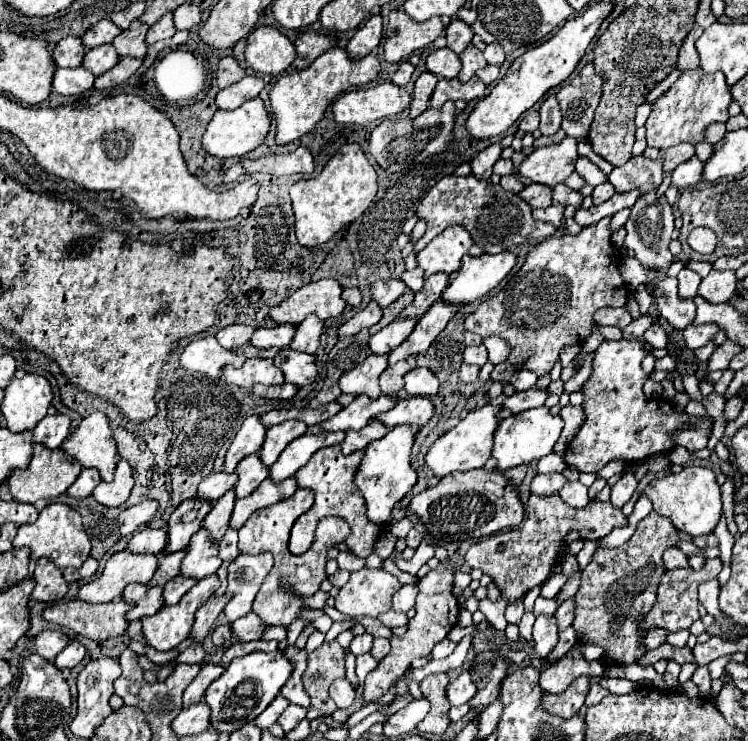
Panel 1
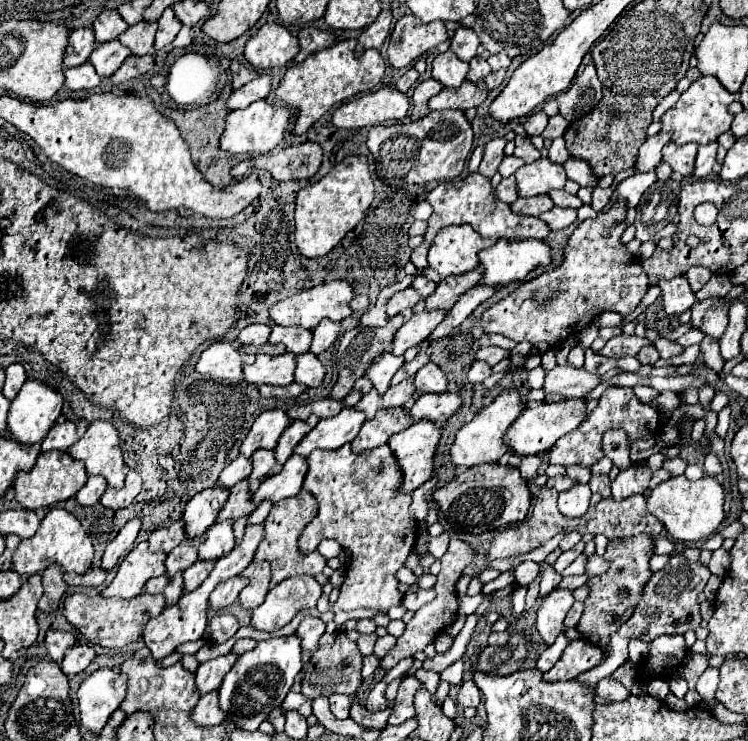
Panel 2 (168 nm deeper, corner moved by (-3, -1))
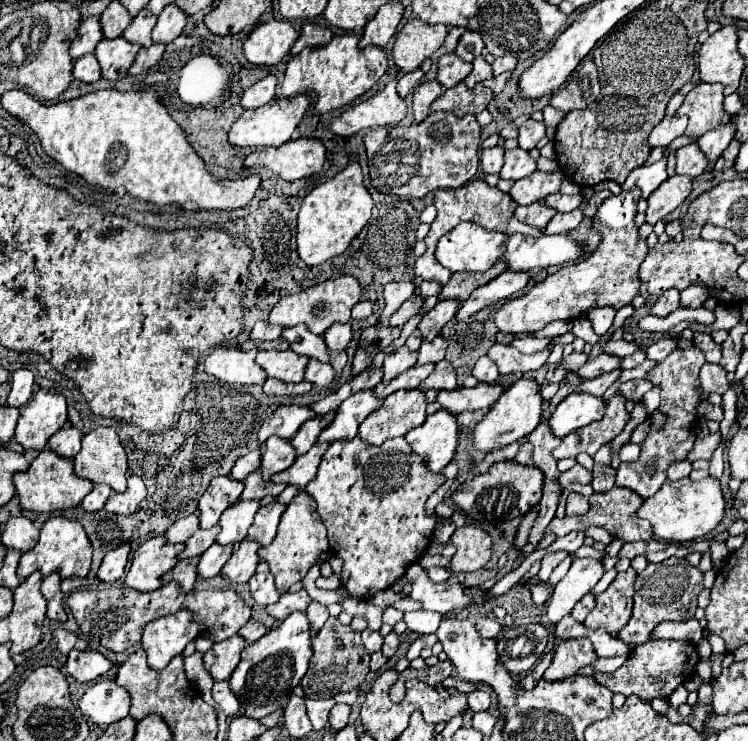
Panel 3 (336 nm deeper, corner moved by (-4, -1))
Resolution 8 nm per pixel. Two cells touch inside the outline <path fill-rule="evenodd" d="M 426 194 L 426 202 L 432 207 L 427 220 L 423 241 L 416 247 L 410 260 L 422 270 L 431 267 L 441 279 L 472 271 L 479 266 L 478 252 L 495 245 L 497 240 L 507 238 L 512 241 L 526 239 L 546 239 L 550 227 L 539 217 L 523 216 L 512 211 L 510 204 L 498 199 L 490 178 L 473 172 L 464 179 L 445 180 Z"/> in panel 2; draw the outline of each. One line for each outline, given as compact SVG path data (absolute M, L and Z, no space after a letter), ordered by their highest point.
M473 172L464 177L464 179L455 178L455 180L445 180L439 183L426 194L426 202L432 207L432 213L427 220L427 229L423 236L423 241L419 247L416 247L410 260L415 267L422 270L429 267L427 256L430 246L436 234L448 225L468 224L475 229L480 236L489 239L507 238L512 241L523 241L526 239L546 239L551 233L550 227L539 217L523 216L512 211L510 204L504 203L498 199L490 178L484 177L479 172Z
M448 225L442 228L434 237L427 256L429 267L435 269L441 279L448 278L449 275L456 275L472 271L479 266L478 252L495 245L496 239L489 239L480 236L471 225Z

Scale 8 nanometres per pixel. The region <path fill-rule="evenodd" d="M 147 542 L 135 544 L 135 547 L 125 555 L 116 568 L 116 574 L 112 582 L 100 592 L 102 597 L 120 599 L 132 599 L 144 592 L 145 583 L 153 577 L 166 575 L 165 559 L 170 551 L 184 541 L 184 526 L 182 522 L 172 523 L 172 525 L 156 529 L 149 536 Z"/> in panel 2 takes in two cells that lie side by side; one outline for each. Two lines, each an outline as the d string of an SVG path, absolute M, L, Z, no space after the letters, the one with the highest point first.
M172 523L172 525L158 528L149 537L147 540L149 551L168 554L185 539L183 523Z
M147 542L135 544L135 547L125 555L123 560L116 568L116 574L112 582L100 592L102 597L112 598L119 597L120 599L132 599L144 592L145 583L153 577L166 575L165 559L167 553L149 551Z

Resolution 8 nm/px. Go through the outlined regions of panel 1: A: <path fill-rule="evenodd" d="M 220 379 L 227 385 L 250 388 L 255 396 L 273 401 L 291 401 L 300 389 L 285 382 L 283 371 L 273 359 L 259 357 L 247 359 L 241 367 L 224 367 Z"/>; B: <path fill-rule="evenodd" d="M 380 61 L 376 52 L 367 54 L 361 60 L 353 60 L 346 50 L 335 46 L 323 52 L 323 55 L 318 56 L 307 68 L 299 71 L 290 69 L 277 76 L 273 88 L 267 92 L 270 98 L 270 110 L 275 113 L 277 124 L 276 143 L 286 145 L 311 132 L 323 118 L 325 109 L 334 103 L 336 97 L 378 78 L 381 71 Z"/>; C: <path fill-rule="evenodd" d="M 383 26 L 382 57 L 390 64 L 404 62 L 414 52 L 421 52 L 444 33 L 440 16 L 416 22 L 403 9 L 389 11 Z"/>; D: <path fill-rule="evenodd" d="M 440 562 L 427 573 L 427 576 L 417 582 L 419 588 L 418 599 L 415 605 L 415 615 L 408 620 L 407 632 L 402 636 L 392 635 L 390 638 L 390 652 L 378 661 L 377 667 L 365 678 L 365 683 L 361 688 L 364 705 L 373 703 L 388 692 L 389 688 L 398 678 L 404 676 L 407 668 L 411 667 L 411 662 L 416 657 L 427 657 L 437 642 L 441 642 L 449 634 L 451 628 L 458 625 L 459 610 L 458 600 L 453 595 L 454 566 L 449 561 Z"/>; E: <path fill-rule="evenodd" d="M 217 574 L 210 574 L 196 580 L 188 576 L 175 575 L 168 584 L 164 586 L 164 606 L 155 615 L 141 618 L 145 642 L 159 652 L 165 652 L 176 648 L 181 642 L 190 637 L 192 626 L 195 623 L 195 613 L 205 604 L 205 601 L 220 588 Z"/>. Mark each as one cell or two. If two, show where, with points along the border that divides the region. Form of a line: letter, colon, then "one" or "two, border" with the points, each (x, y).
A: two, border (285, 382), (269, 385), (257, 383), (251, 388)
B: one
C: one
D: one
E: two, border (198, 580), (174, 604), (164, 605)

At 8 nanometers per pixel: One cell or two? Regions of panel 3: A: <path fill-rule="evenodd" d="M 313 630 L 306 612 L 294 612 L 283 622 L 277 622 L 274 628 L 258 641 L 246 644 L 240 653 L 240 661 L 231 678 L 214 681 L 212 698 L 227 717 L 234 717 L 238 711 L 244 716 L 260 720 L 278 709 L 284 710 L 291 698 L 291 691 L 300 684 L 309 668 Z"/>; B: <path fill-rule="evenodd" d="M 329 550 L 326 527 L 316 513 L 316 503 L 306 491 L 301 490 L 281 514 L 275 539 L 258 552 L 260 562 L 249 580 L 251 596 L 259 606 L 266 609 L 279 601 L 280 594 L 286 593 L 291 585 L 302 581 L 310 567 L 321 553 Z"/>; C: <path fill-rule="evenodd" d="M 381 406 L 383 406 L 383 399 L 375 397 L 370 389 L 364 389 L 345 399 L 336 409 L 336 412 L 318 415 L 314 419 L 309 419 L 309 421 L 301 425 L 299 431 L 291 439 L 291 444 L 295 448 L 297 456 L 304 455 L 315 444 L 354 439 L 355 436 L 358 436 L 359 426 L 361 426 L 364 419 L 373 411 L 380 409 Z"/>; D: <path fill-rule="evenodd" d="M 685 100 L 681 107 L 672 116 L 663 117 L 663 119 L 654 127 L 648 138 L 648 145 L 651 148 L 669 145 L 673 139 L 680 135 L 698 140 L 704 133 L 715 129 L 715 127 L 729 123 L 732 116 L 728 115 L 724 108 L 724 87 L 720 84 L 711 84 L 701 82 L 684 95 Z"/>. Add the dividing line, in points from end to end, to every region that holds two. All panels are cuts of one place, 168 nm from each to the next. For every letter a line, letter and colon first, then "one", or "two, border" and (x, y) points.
A: two, border (228, 680), (229, 686), (235, 694), (240, 707)
B: two, border (260, 561), (262, 560), (268, 566), (276, 591), (279, 594)
C: two, border (336, 412), (332, 421), (318, 435), (318, 443)
D: two, border (675, 114), (679, 116), (684, 115), (687, 118), (685, 133)

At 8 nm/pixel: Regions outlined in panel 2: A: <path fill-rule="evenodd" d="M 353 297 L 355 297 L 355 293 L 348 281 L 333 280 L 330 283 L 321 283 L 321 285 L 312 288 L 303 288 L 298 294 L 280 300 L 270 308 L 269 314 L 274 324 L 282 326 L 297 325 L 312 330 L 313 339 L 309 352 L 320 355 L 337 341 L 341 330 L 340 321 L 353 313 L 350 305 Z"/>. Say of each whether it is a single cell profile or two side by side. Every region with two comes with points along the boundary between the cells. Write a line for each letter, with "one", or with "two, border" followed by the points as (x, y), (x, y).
A: two, border (339, 322), (331, 319), (322, 319), (313, 330)

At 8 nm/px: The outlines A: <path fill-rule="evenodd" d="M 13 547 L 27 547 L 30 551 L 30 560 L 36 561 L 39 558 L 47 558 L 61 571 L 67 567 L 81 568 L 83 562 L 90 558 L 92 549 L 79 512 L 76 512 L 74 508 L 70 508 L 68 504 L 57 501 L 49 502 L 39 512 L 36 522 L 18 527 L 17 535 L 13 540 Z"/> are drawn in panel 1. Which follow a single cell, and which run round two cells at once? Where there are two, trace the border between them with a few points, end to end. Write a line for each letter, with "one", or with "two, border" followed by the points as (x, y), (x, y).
A: one

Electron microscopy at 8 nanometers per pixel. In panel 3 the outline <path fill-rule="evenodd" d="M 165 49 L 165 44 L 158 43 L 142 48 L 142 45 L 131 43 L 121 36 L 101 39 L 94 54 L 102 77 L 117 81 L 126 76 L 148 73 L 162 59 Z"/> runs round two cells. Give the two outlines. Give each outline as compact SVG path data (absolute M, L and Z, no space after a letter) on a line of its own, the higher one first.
M122 36L101 39L94 54L100 65L102 77L117 81L128 76L129 68L141 49L142 45L131 43Z
M153 43L147 48L142 48L135 58L135 62L129 68L128 76L136 76L149 72L163 57L165 44Z

